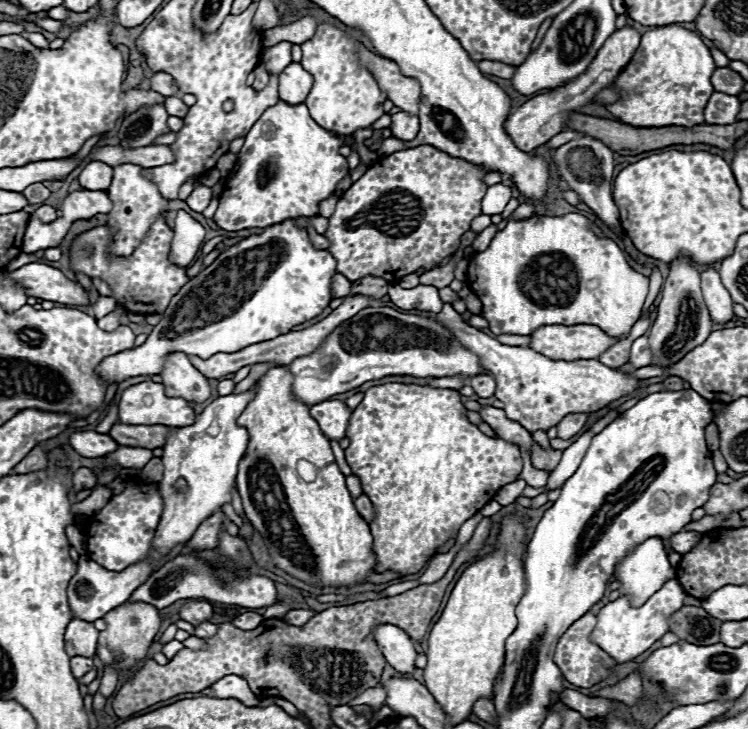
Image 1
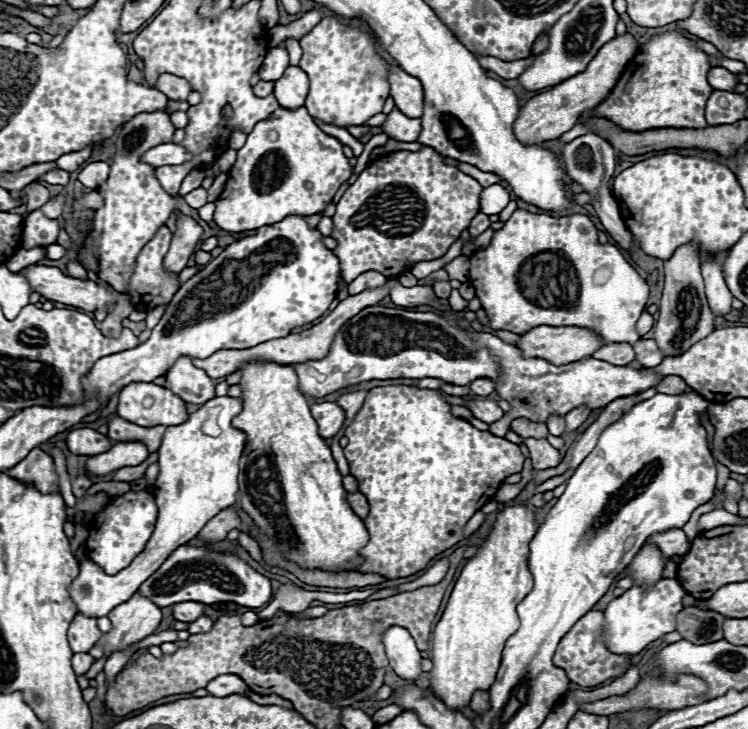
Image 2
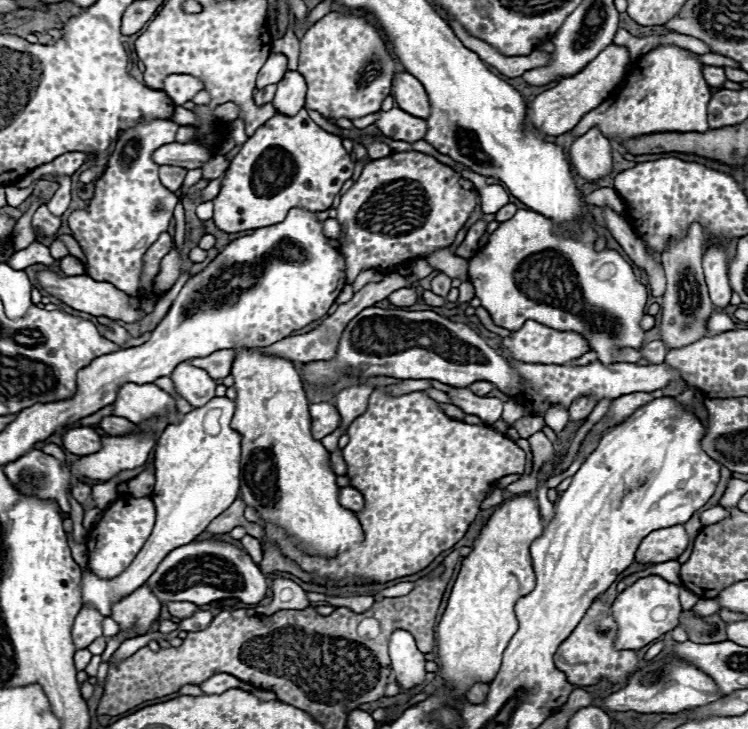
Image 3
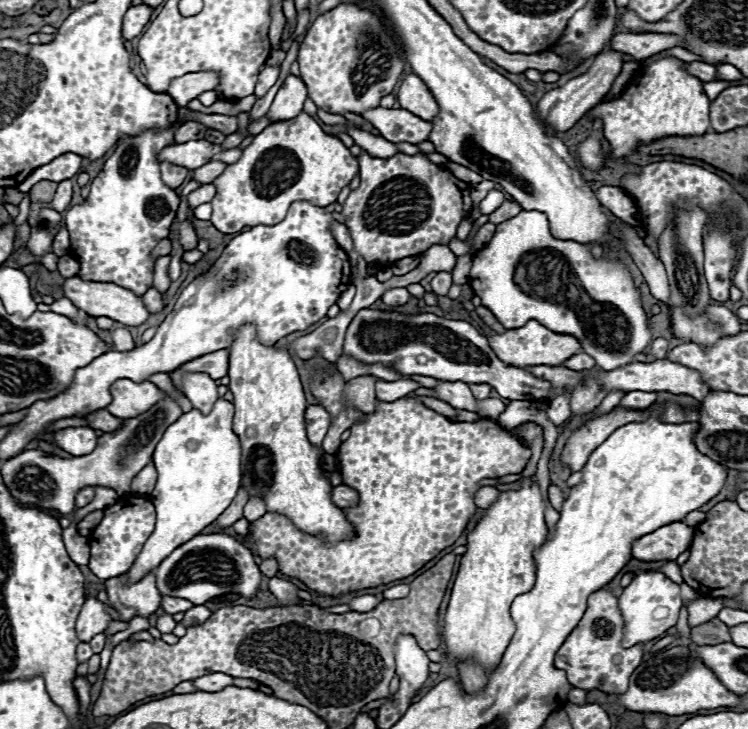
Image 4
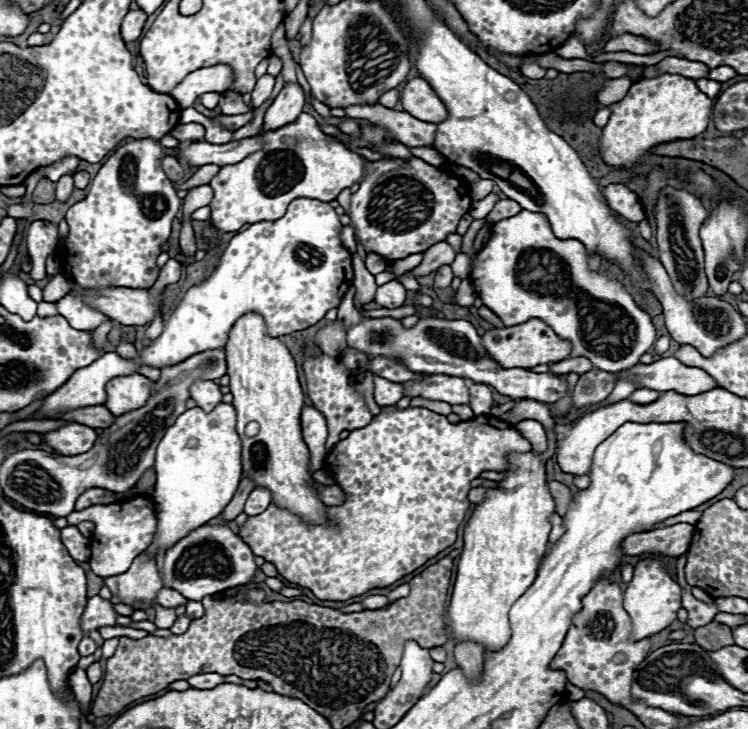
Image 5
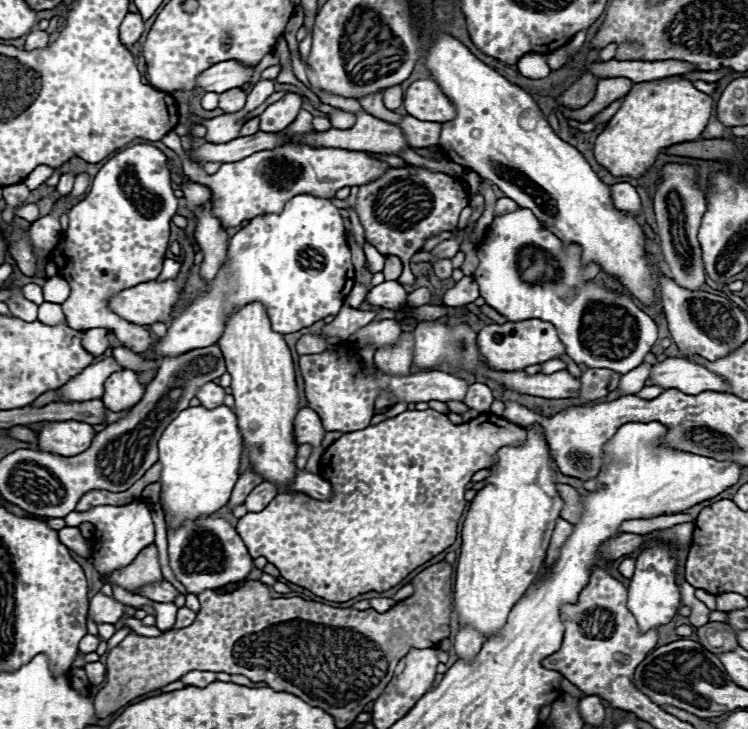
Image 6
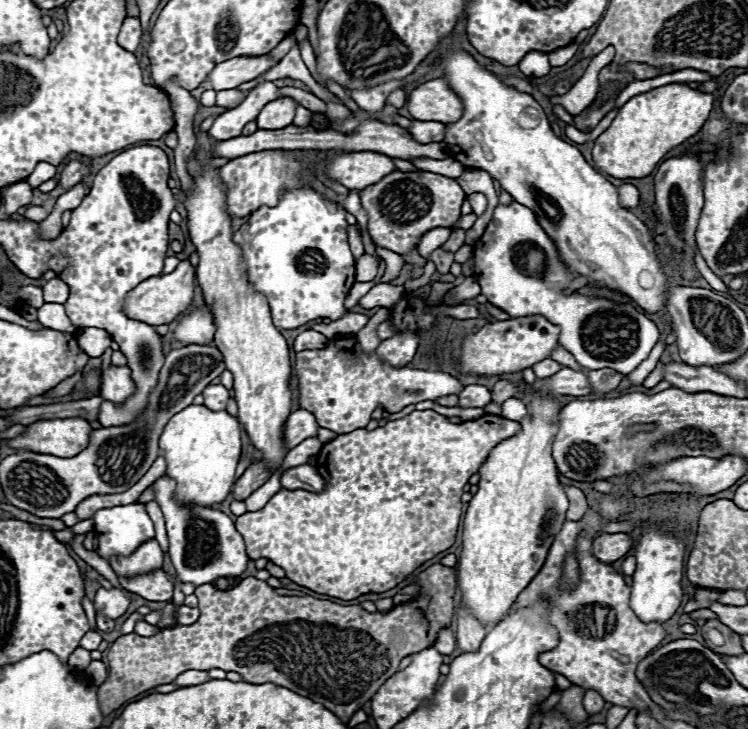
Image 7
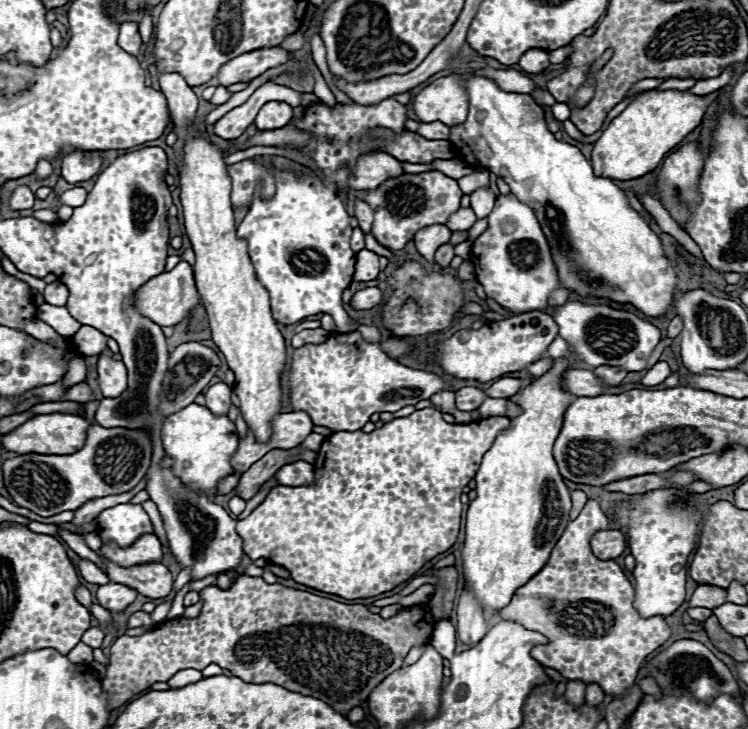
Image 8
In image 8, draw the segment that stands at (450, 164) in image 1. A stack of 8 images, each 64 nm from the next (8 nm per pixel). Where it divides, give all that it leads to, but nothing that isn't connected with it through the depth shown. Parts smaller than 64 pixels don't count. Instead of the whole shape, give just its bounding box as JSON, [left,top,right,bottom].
[364,172,462,250]

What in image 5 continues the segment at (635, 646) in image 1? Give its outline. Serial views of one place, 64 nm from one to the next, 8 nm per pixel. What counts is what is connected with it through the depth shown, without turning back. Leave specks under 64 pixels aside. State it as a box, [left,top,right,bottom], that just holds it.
[624,556,682,642]

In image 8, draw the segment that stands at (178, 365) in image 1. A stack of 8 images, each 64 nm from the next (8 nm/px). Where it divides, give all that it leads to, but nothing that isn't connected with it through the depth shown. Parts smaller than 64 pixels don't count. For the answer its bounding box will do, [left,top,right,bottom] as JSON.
[206,382,232,414]

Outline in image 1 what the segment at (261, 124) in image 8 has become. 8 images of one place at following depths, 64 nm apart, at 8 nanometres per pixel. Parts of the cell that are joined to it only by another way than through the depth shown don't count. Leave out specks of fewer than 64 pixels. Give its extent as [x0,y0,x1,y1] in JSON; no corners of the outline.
[280,62,312,104]

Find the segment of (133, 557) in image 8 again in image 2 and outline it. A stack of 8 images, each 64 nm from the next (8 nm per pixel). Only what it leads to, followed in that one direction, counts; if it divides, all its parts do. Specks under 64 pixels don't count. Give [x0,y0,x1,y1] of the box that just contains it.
[100,594,162,656]

